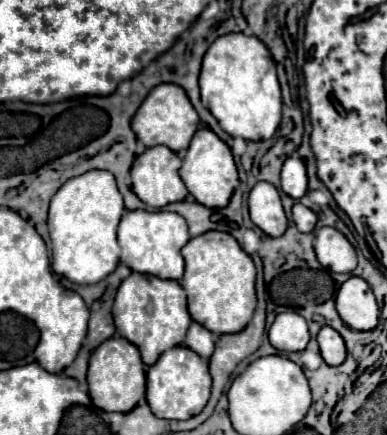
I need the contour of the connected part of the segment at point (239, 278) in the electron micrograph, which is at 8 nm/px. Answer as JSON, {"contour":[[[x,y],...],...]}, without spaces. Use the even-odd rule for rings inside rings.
{"contour":[[[212,231],[192,237],[184,245],[182,257],[186,261],[186,271],[180,285],[186,291],[192,319],[216,335],[242,331],[250,323],[256,309],[256,267],[250,255],[242,251],[230,233]]]}

